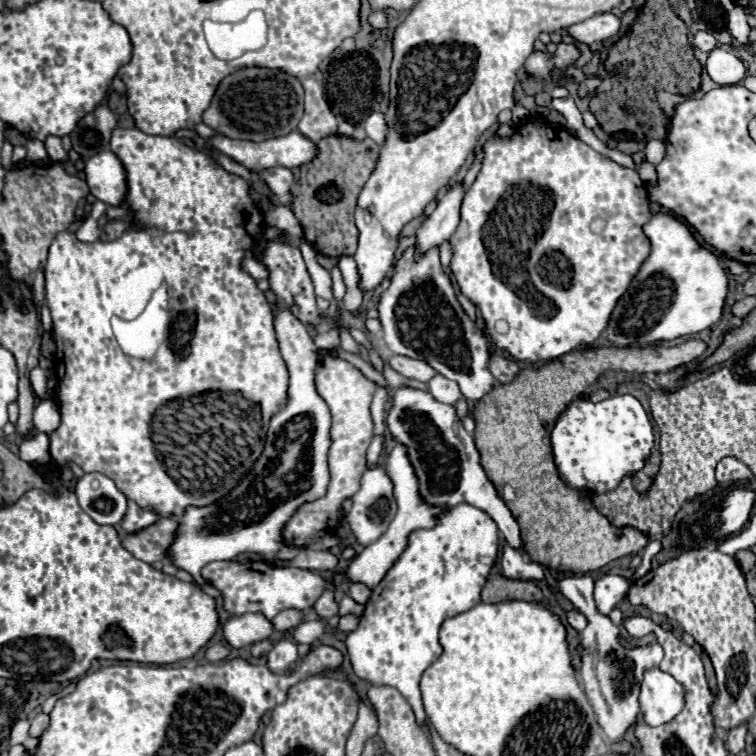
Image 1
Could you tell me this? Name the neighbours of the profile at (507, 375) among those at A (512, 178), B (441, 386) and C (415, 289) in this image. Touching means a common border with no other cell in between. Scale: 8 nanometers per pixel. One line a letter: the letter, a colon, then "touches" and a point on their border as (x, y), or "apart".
A: touches (511, 357)
B: apart
C: touches (490, 370)

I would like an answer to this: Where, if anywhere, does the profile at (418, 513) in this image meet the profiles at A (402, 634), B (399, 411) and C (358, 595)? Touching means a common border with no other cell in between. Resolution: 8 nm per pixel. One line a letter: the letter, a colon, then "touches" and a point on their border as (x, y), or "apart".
A: touches (405, 548)
B: touches (417, 478)
C: touches (361, 583)

